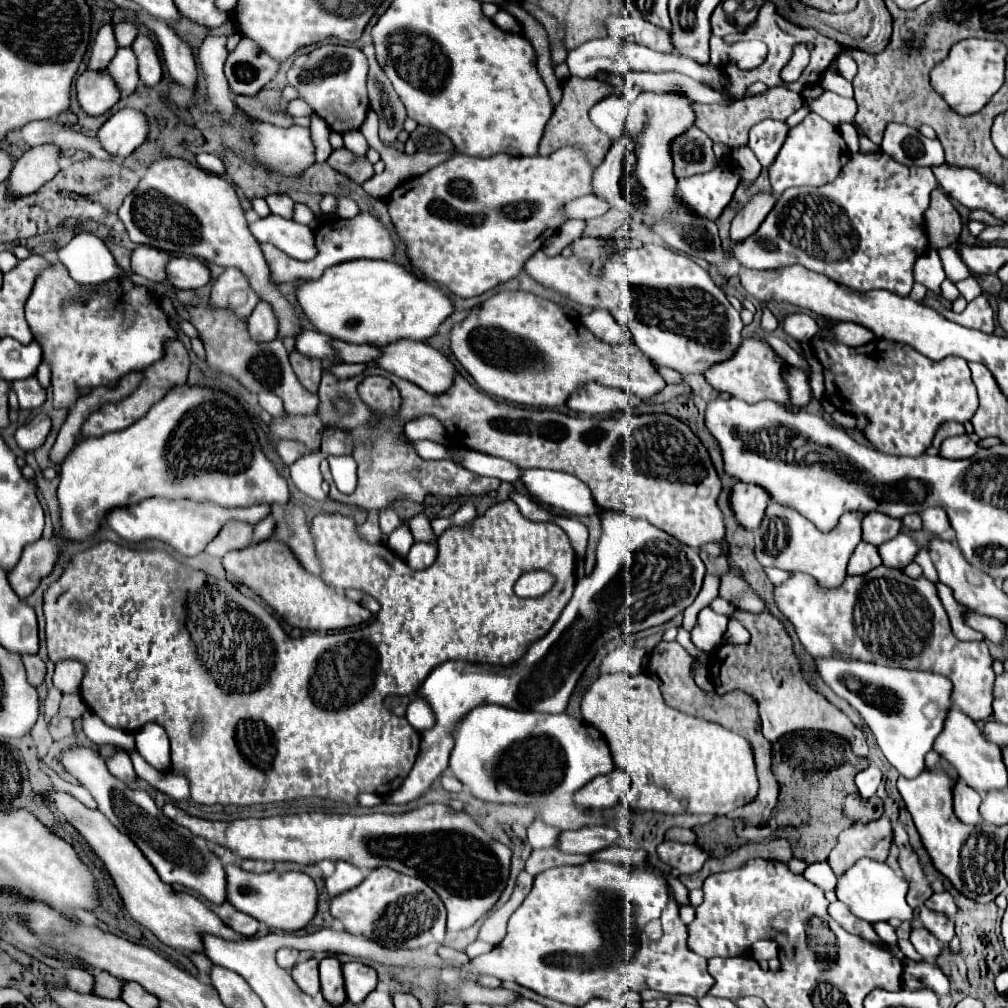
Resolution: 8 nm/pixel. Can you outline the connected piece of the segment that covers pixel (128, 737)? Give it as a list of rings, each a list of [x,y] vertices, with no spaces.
[[[85,710],[81,714],[81,724],[83,724],[83,732],[85,736],[95,742],[95,744],[117,744],[123,746],[126,750],[136,750],[134,736],[130,732],[123,730],[113,730],[109,726],[105,726],[91,710]]]

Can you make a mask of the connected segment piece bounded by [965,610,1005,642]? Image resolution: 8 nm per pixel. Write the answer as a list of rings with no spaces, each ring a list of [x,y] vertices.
[[[965,612],[965,624],[971,624],[971,628],[979,630],[985,638],[989,638],[991,642],[1001,642],[1003,640],[1003,632],[1005,632],[1005,626],[997,620],[997,618],[991,618],[991,616],[983,616],[983,614],[977,614],[977,612]]]

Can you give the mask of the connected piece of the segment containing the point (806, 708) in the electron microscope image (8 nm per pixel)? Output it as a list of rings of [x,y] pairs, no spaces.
[[[737,612],[733,618],[737,618],[751,632],[751,642],[745,646],[723,644],[721,650],[711,656],[711,682],[717,694],[741,690],[749,692],[749,696],[757,700],[761,732],[767,740],[777,742],[783,734],[797,730],[823,730],[837,736],[839,732],[859,732],[841,710],[837,710],[821,694],[811,690],[809,684],[803,680],[799,660],[795,658],[791,648],[791,640],[777,618],[767,612]]]

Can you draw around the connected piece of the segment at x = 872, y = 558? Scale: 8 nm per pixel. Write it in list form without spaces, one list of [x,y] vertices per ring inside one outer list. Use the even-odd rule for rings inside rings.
[[[859,542],[857,548],[851,554],[851,560],[847,564],[847,576],[865,574],[881,564],[881,558],[877,554],[877,546],[871,546],[867,542]]]

